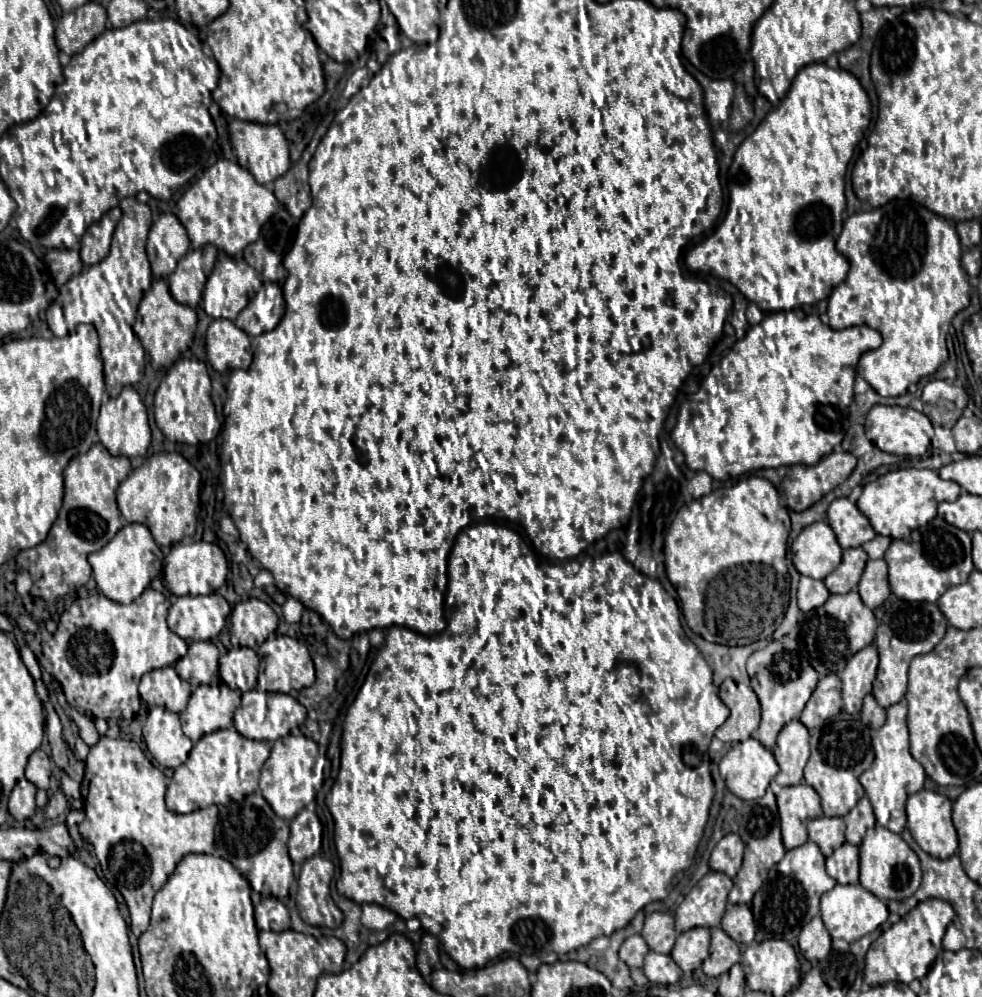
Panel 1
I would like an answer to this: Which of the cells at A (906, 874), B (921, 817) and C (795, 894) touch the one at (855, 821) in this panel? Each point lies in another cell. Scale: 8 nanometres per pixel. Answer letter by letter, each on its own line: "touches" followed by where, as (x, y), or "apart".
A: touches (865, 833)
B: apart
C: apart

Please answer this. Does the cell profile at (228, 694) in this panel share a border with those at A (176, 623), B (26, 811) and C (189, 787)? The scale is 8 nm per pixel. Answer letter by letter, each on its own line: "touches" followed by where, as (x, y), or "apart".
A: apart
B: apart
C: touches (211, 732)

